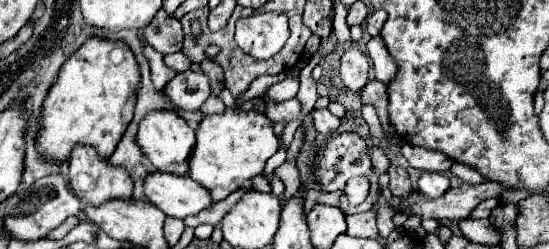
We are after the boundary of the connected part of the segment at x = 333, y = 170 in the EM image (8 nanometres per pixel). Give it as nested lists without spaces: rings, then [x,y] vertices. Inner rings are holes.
[[[341,133],[341,135],[333,135],[325,145],[323,145],[323,151],[317,155],[317,175],[319,175],[319,183],[323,185],[323,191],[339,191],[341,193],[341,211],[343,213],[361,213],[361,211],[369,211],[373,201],[375,201],[375,193],[377,193],[377,177],[369,177],[373,175],[373,167],[371,167],[371,159],[369,159],[369,153],[367,153],[367,147],[365,147],[365,141],[355,135],[355,133]],[[353,175],[363,175],[371,181],[371,193],[369,197],[353,207],[349,205],[347,201],[347,195],[345,195],[345,185],[347,181],[353,177]]]

